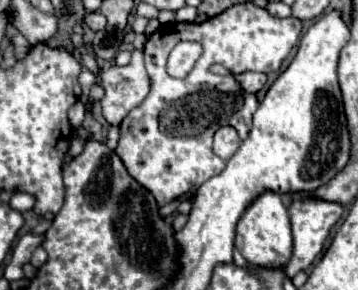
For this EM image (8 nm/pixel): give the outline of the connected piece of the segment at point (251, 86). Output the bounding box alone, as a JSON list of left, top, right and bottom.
[236,71,268,93]

